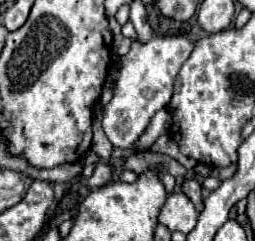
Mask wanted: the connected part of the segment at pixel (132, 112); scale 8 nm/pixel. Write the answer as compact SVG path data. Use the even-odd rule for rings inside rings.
M128 22L122 26L122 34L132 40L128 54L120 58L118 78L114 82L114 96L104 108L102 128L116 148L130 148L144 128L150 124L152 116L166 108L172 96L172 84L180 66L188 60L194 50L194 42L188 36L152 36L148 42L140 42L134 26Z

